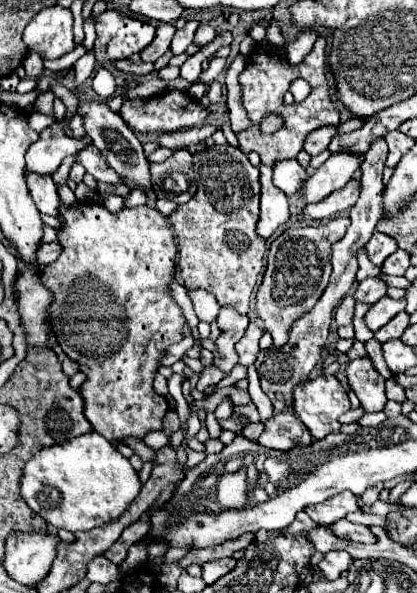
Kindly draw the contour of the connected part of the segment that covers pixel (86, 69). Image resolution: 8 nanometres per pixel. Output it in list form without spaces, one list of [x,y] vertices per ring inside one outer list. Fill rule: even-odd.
[[[86,53],[86,55],[74,65],[74,71],[76,71],[76,85],[82,85],[82,83],[86,81],[86,77],[92,75],[94,65],[96,65],[96,61],[94,61],[94,55],[92,55],[92,53]]]

